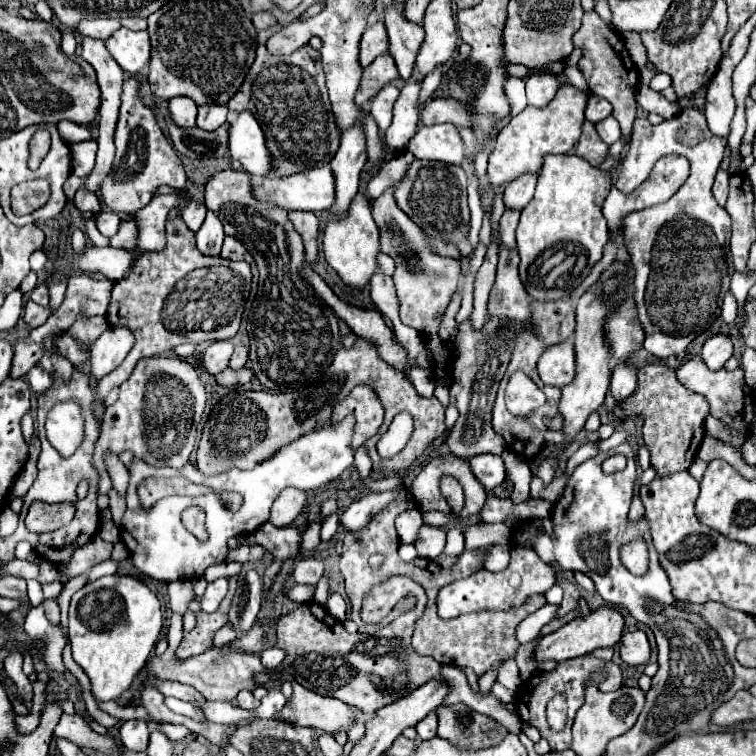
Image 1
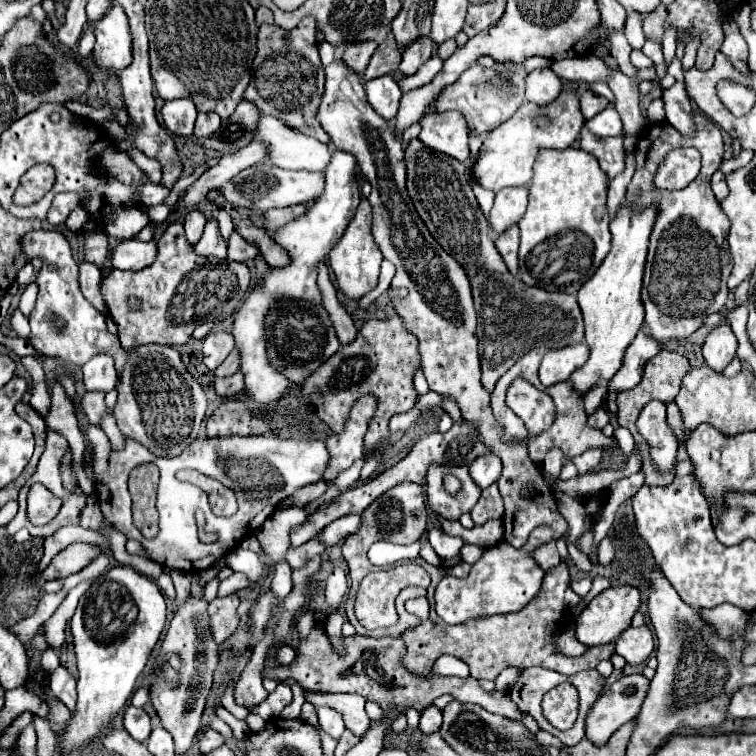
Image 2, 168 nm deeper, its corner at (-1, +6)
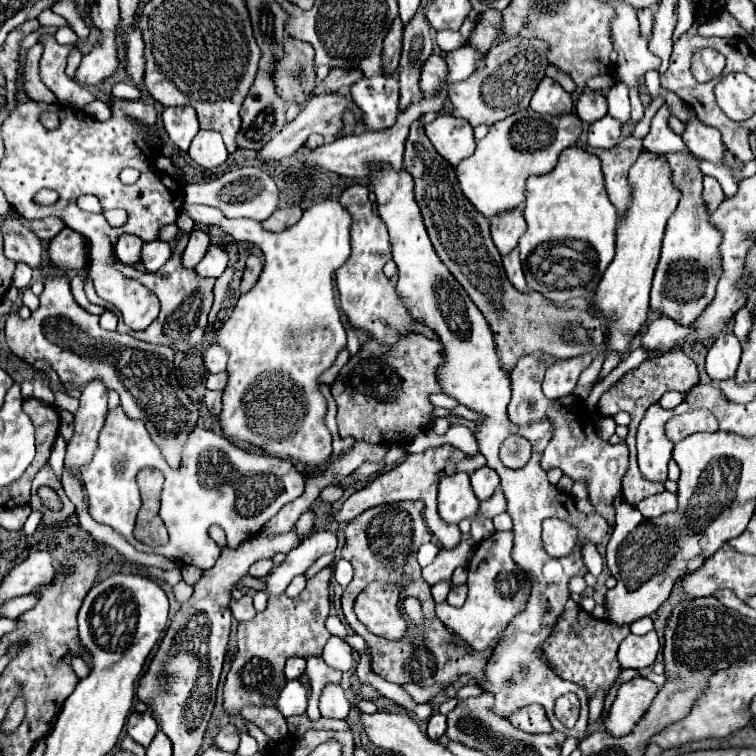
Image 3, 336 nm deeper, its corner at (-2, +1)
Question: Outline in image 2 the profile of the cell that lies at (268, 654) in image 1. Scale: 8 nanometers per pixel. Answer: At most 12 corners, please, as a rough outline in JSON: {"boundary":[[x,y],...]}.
{"boundary":[[282,645],[276,651],[276,661],[280,665],[290,665],[296,651],[290,645]]}

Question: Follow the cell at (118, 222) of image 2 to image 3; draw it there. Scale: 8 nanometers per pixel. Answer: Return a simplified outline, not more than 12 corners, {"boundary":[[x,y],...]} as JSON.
{"boundary":[[123,234],[117,240],[115,254],[123,264],[139,262],[139,236]]}

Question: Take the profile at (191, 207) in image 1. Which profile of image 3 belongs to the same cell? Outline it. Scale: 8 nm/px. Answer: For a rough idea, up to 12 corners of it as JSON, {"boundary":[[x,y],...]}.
{"boundary":[[195,228],[183,252],[183,266],[195,268],[209,248],[205,230]]}

